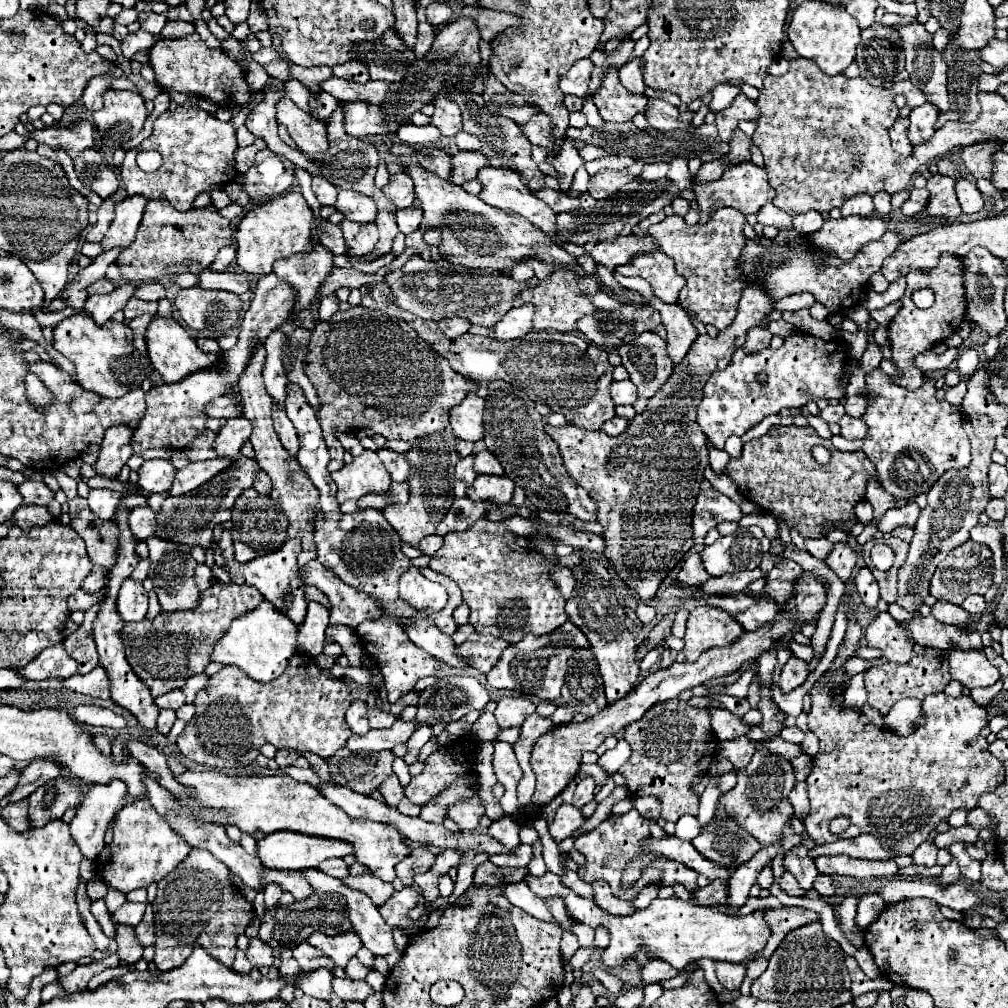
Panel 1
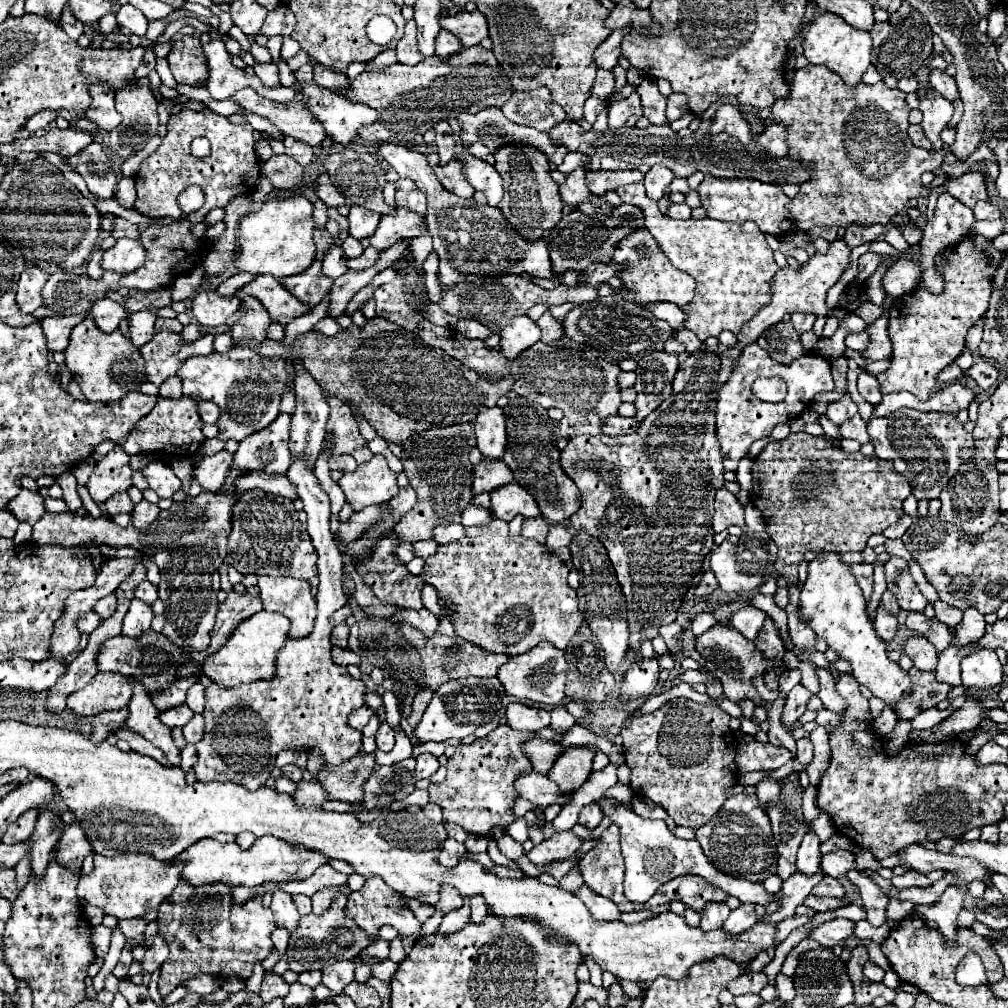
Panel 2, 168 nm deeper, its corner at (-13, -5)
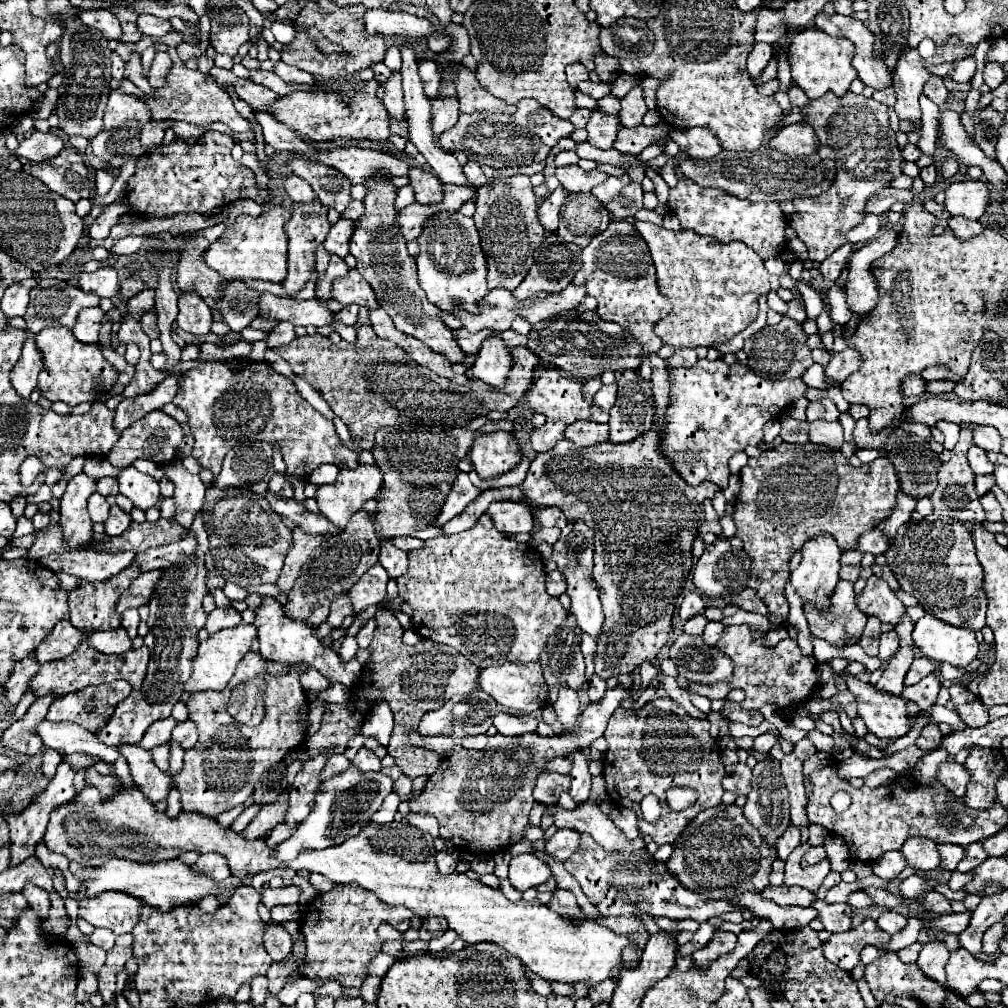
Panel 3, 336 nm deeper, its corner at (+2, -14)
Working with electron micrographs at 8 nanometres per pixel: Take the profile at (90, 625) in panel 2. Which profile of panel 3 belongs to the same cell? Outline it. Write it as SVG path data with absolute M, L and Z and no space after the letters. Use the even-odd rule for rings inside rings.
M61 620L53 628L53 632L47 634L45 640L37 646L33 658L39 664L59 660L59 658L65 658L65 656L73 654L79 648L81 642L83 642L81 630L77 630L69 620Z

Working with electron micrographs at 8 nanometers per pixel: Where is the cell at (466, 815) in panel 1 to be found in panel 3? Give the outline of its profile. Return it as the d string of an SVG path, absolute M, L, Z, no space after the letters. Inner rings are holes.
M617 686L615 690L607 690L605 698L597 704L589 704L585 708L585 716L581 716L579 722L575 722L573 728L559 736L543 738L539 734L525 734L525 736L515 736L507 738L503 734L495 734L489 738L489 744L485 750L467 750L463 746L455 746L453 754L441 762L437 772L427 780L423 792L419 796L413 796L409 802L411 812L417 814L431 814L439 820L439 830L441 838L451 840L457 848L473 852L473 854L495 854L499 850L507 850L521 838L525 838L525 828L529 826L529 810L535 804L531 792L535 788L537 776L545 770L545 764L551 762L557 756L567 756L577 750L585 750L593 740L603 736L607 720L611 718L613 710L619 708L621 700L629 696L627 690Z

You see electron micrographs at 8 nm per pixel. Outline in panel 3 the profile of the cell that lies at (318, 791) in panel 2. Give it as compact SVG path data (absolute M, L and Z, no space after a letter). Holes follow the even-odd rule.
M289 788L283 790L281 798L269 806L263 806L259 810L259 814L251 820L251 824L243 830L243 838L249 838L249 840L255 840L259 838L265 830L277 826L281 822L281 818L285 816L285 810L287 810L287 802L289 802Z

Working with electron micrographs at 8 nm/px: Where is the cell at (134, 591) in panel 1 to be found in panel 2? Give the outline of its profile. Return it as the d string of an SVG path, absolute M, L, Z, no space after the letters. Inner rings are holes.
M132 599L130 609L124 617L124 625L122 625L122 635L128 637L140 637L144 631L150 629L150 623L154 619L154 611L146 601L140 599Z

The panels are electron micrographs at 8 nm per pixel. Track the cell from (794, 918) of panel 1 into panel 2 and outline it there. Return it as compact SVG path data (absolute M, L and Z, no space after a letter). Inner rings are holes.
M832 919L812 929L808 937L814 937L824 947L834 947L836 943L852 937L852 931L854 931L854 923L850 919Z

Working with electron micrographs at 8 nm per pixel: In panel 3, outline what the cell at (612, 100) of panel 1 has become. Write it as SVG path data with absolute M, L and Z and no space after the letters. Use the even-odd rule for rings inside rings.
M595 110L587 122L587 132L589 132L589 144L601 150L609 150L613 148L615 136L617 136L617 116L611 114L603 114L599 110Z

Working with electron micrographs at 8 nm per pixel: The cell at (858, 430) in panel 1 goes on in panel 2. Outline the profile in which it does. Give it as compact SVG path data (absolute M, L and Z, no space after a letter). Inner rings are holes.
M860 415L848 419L844 425L840 425L838 439L842 439L842 437L856 439L856 441L860 441L860 443L868 443L870 437L868 437L868 431L866 431L866 421L864 421Z

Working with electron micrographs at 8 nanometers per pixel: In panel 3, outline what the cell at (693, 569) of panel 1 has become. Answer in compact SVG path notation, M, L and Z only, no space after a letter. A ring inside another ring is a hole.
M691 592L691 594L687 594L687 596L683 598L683 604L681 604L681 608L679 608L679 616L681 616L683 620L689 620L689 618L701 614L703 610L705 610L703 598L701 598L699 594Z

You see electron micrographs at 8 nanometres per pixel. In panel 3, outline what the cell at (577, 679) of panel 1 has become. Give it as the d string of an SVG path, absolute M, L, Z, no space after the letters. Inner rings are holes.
M573 614L549 636L545 650L539 656L543 676L549 686L549 704L557 700L557 686L565 686L581 692L587 688L585 662L581 654L581 628Z

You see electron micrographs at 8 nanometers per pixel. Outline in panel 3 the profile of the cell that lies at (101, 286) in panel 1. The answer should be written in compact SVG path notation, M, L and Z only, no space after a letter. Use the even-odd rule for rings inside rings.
M151 308L147 314L143 314L141 318L141 328L149 338L159 338L159 328L157 328L157 314Z

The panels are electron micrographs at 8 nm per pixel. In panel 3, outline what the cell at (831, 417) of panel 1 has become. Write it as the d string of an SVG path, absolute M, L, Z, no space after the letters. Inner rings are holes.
M821 398L807 404L807 422L813 420L839 420L839 410L829 398Z

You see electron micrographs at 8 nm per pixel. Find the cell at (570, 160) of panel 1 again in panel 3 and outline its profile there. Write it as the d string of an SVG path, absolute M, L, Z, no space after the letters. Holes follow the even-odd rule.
M559 186L541 206L539 206L539 222L547 232L557 232L559 224L559 208L565 200L565 190Z

